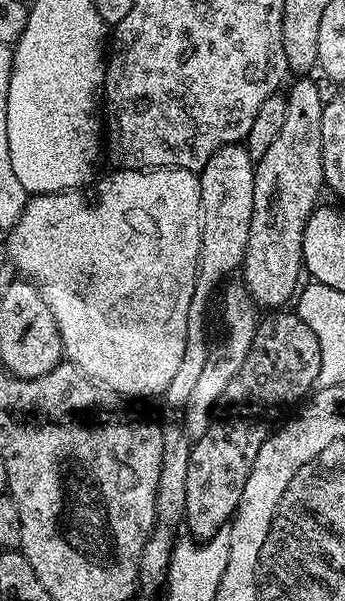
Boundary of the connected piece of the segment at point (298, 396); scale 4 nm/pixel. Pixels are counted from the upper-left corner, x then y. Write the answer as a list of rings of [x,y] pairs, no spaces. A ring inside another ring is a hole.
[[[272,311],[267,316],[256,326],[254,343],[248,358],[237,368],[226,394],[227,400],[253,401],[256,405],[303,402],[317,388],[318,371],[322,367],[318,335],[314,335],[314,331],[302,323],[295,311]]]

